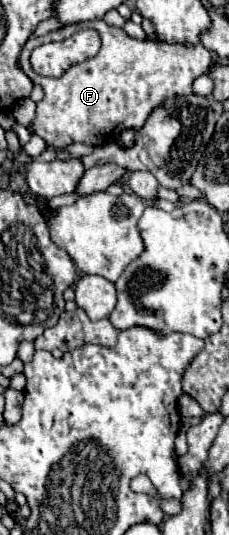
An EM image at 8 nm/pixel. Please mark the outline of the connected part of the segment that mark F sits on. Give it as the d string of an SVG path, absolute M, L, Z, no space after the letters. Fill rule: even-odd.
M104 20L72 24L46 36L30 38L22 48L22 70L44 88L44 98L36 104L32 130L50 148L62 148L72 142L104 146L116 142L128 128L142 128L146 116L168 96L186 96L192 92L192 82L206 74L212 54L200 44L166 44L156 40L130 38L122 28L108 26ZM82 28L94 28L100 34L102 46L94 58L70 66L58 78L44 78L30 66L30 52L46 42L66 40Z

